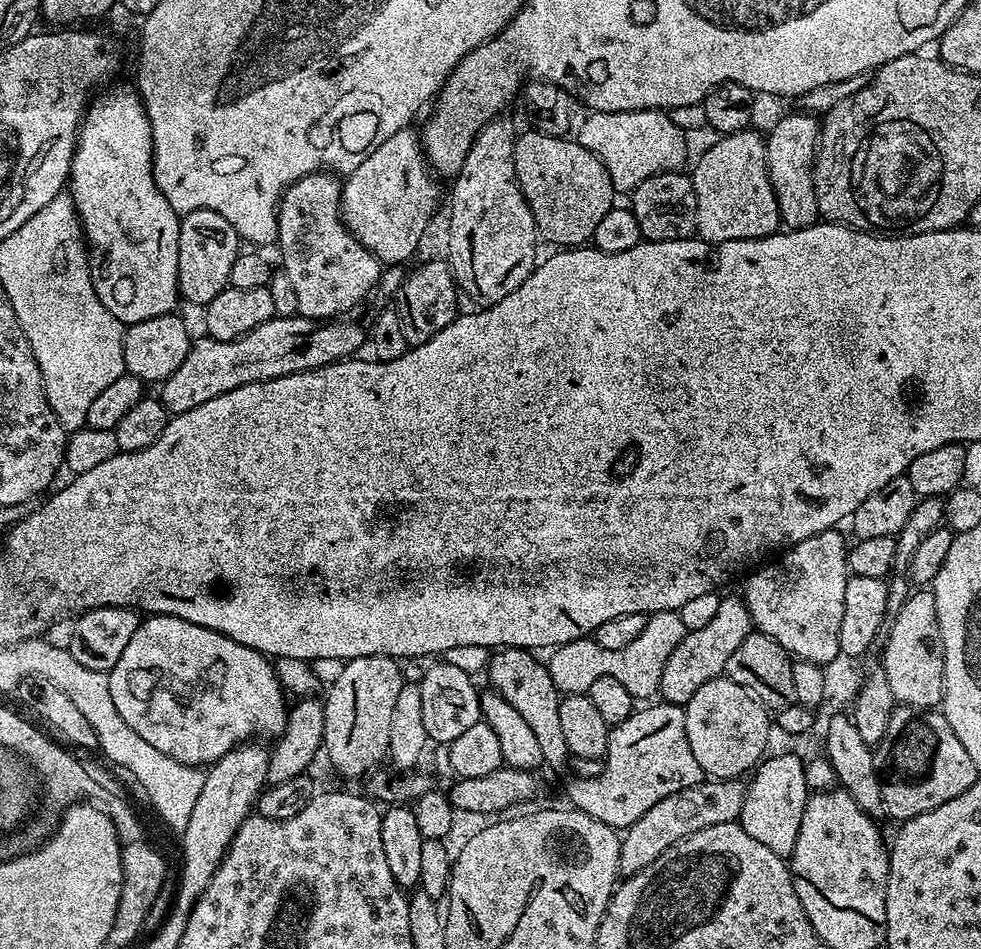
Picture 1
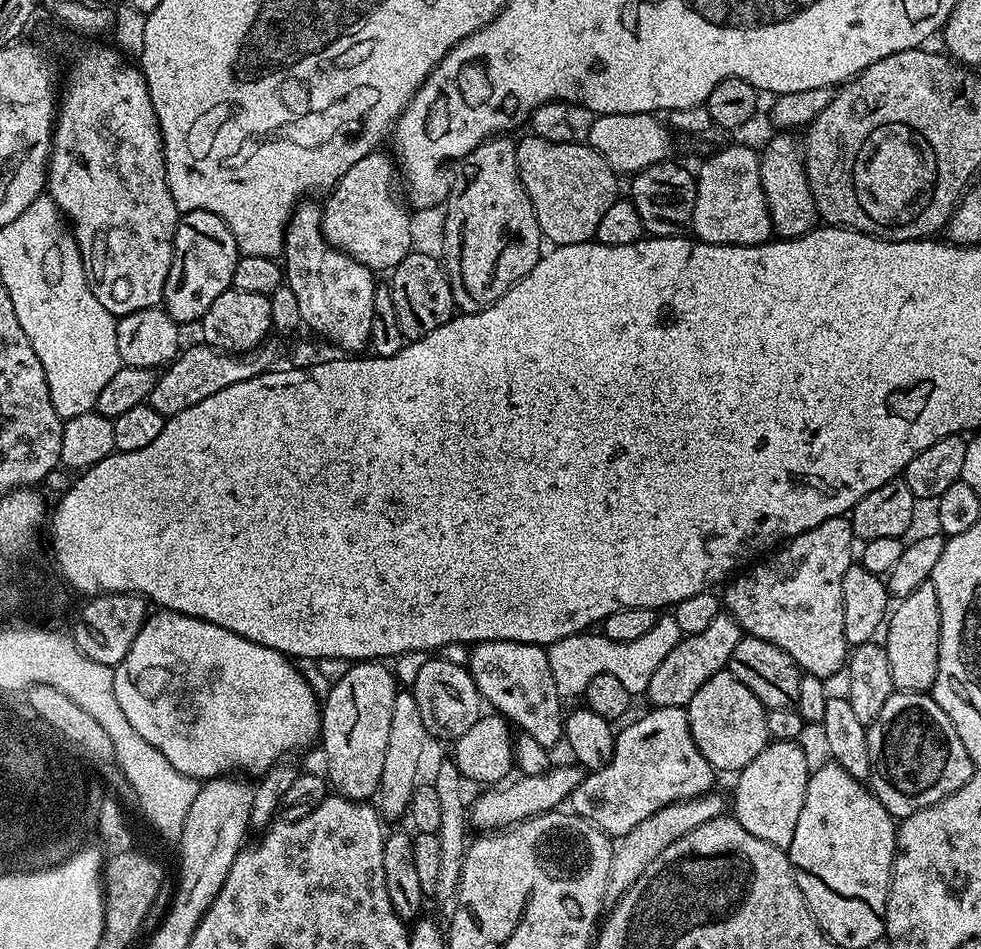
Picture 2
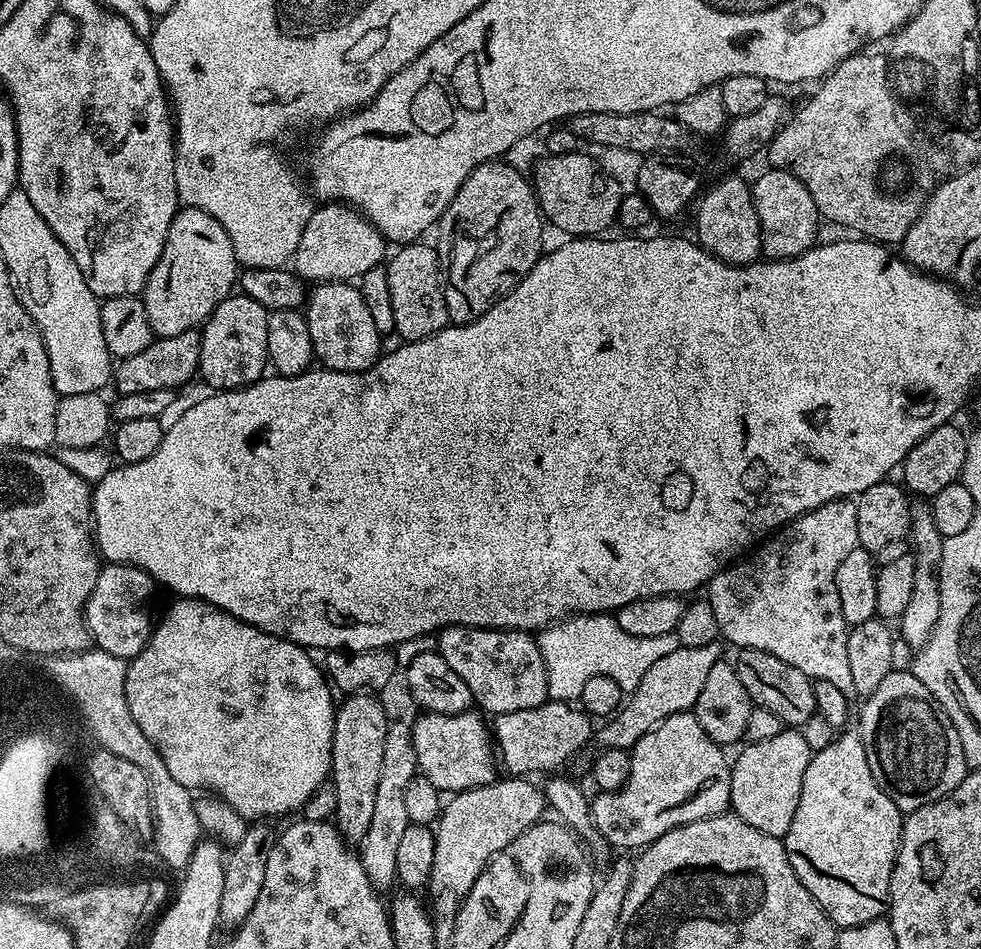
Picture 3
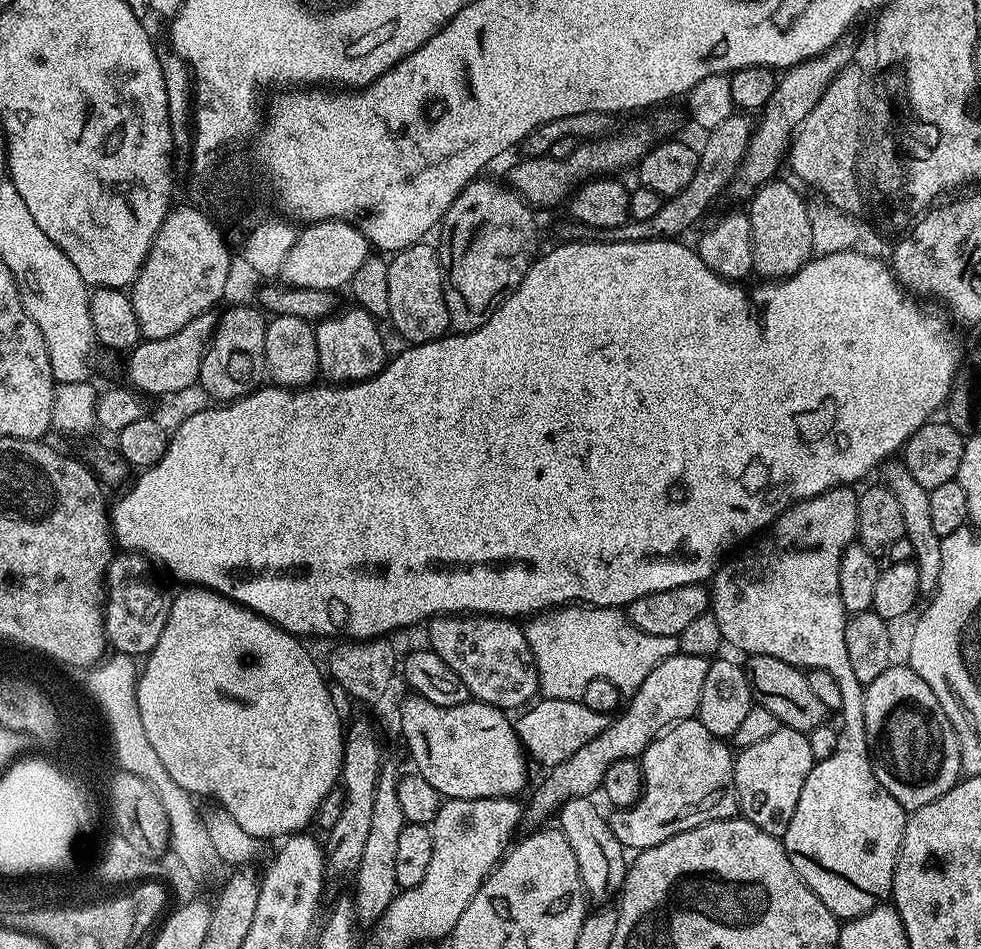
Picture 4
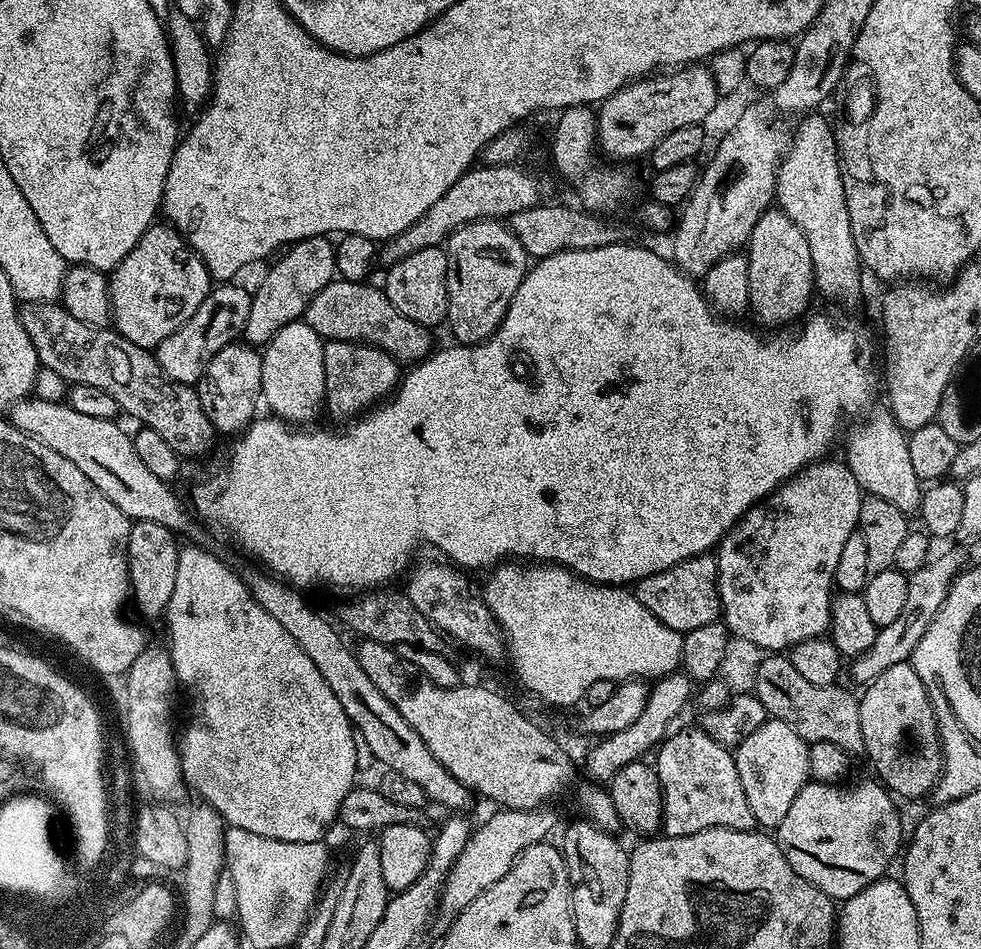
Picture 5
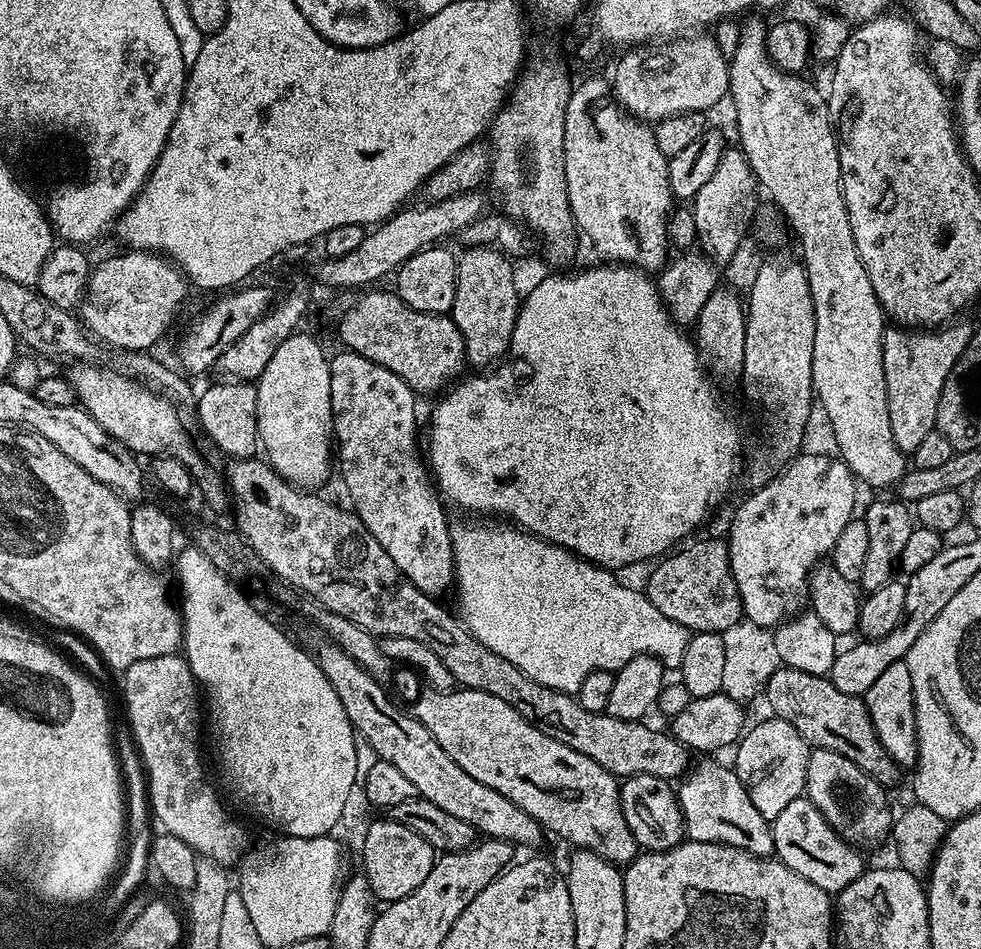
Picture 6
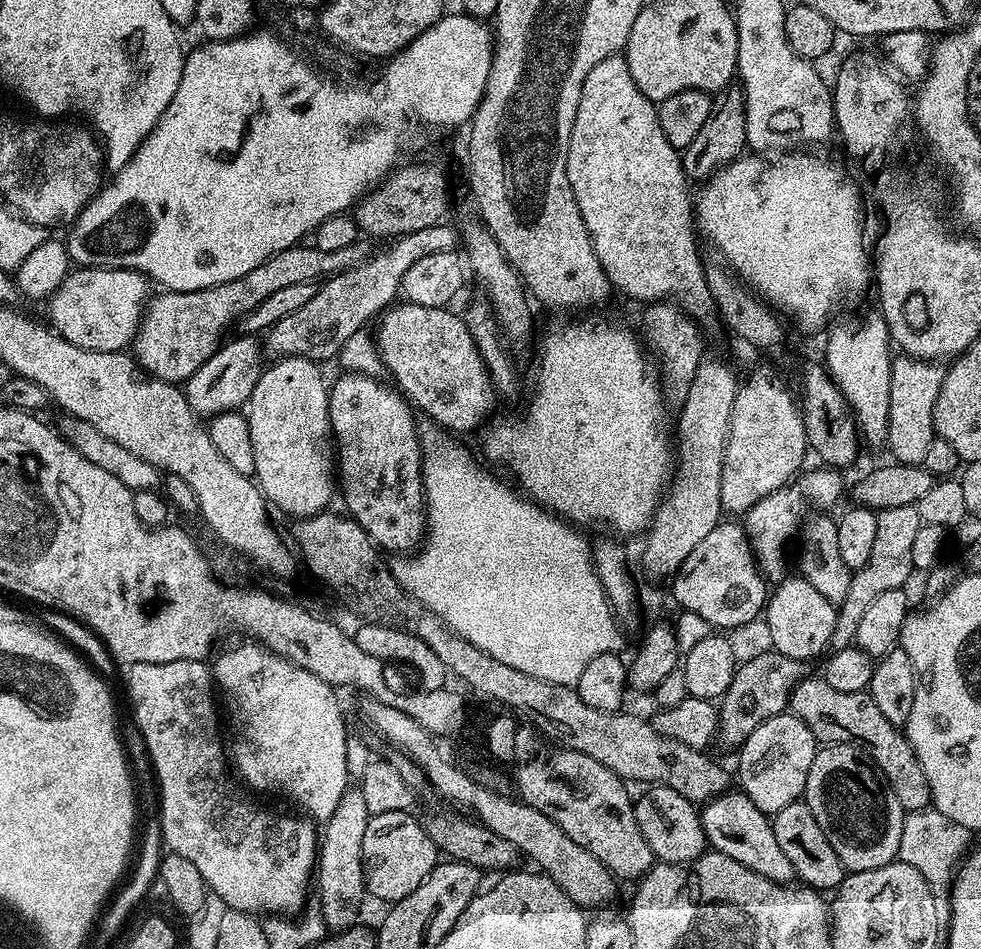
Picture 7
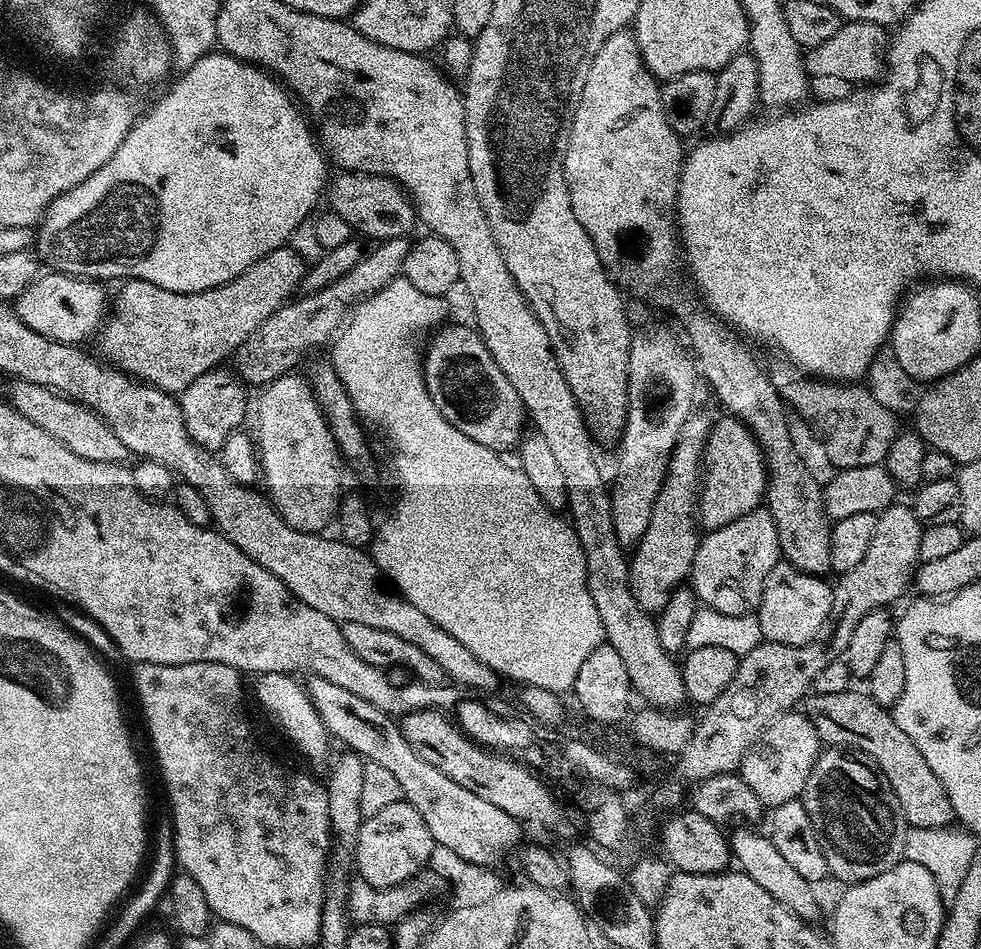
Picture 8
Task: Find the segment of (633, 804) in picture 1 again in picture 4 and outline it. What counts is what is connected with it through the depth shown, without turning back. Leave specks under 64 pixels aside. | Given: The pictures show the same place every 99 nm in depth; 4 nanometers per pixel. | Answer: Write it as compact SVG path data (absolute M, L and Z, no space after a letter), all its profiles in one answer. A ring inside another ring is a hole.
M699 718L683 720L661 732L650 742L642 757L644 791L640 799L627 810L616 810L607 817L608 825L614 830L614 838L628 850L643 850L666 842L674 834L694 830L706 822L730 820L737 815L736 787L734 786L734 752L728 749L721 737L711 733Z

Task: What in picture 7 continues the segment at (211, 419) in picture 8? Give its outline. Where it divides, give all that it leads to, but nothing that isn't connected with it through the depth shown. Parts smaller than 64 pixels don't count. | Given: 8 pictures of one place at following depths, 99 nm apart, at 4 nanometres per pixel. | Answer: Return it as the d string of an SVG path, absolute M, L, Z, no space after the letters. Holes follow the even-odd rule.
M240 334L237 337L237 340L229 339L221 343L220 349L210 358L206 358L206 362L202 362L202 366L198 366L195 374L183 385L182 391L188 399L188 404L201 418L211 418L223 412L243 409L250 394L254 394L254 386L258 386L262 371L261 341L252 334Z

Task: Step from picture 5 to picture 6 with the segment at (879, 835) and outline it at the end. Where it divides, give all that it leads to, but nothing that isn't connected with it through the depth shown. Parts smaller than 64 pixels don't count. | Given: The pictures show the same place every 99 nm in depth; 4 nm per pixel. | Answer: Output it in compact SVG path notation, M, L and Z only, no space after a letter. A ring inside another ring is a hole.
M807 798L790 802L790 806L786 806L786 810L782 810L782 814L774 817L770 823L775 859L790 866L794 874L802 874L806 882L814 882L814 886L824 892L840 893L866 870L866 863L856 853L859 851L828 823L828 819Z

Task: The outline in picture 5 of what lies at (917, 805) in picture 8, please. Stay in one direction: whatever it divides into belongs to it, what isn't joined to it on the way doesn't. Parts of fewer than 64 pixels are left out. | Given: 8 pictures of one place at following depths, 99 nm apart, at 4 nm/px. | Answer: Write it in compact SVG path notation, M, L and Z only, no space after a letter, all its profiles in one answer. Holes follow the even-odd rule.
M768 654L758 666L754 695L761 700L771 719L786 722L786 726L793 728L809 745L831 742L844 752L860 754L864 752L860 702L840 687L836 684L814 686L814 682L802 678L802 674L794 670L787 655Z

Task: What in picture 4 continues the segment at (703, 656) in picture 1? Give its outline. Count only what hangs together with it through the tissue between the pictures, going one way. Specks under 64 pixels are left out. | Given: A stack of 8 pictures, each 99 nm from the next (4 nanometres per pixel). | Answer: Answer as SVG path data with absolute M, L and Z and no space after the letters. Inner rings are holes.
M677 654L666 658L662 666L654 666L654 670L650 670L650 675L646 677L646 682L642 682L637 692L631 693L629 700L632 701L623 705L619 715L606 726L606 730L602 730L602 734L598 734L598 738L590 738L590 742L586 742L582 750L574 750L570 758L550 769L548 777L537 786L532 801L523 809L523 819L533 820L536 826L540 826L543 825L540 824L543 820L548 820L551 816L553 819L560 808L571 800L580 796L591 797L592 791L595 788L597 791L603 785L606 770L610 770L614 762L643 757L650 742L661 732L668 731L673 724L693 719L699 710L699 699L702 697L702 686L709 663L707 657Z

